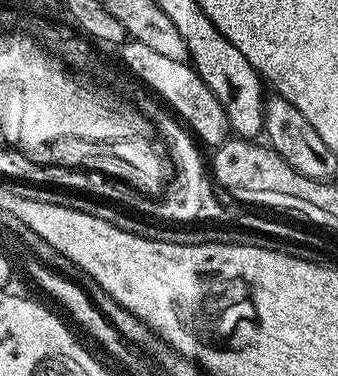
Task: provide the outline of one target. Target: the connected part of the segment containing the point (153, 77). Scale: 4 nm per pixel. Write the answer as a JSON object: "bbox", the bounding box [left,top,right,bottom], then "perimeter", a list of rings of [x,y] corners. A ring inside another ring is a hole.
{"bbox":[119,41,230,149],"perimeter":[[[128,41],[119,48],[119,62],[123,64],[133,79],[144,84],[157,99],[163,101],[183,122],[187,130],[196,134],[208,149],[215,149],[229,138],[230,128],[228,118],[214,93],[202,81],[202,77],[194,70],[191,62],[174,61],[174,57],[165,57],[150,49],[150,45],[142,45],[135,41]]]}

